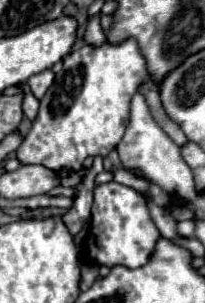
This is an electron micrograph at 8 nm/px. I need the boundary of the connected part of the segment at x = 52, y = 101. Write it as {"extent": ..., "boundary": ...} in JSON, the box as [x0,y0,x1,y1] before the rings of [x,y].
{"extent":[17,37,147,171],"boundary":[[[129,37],[121,43],[105,41],[99,47],[83,45],[81,49],[69,53],[63,59],[63,69],[55,75],[55,81],[53,81],[49,93],[45,93],[45,97],[41,99],[39,115],[33,121],[29,135],[17,149],[17,159],[21,163],[39,163],[53,171],[59,171],[61,167],[79,169],[83,165],[85,157],[95,157],[95,155],[105,157],[121,141],[125,127],[129,123],[131,97],[137,93],[137,89],[145,77],[147,77],[147,61],[141,55],[141,49],[133,37]]]}

